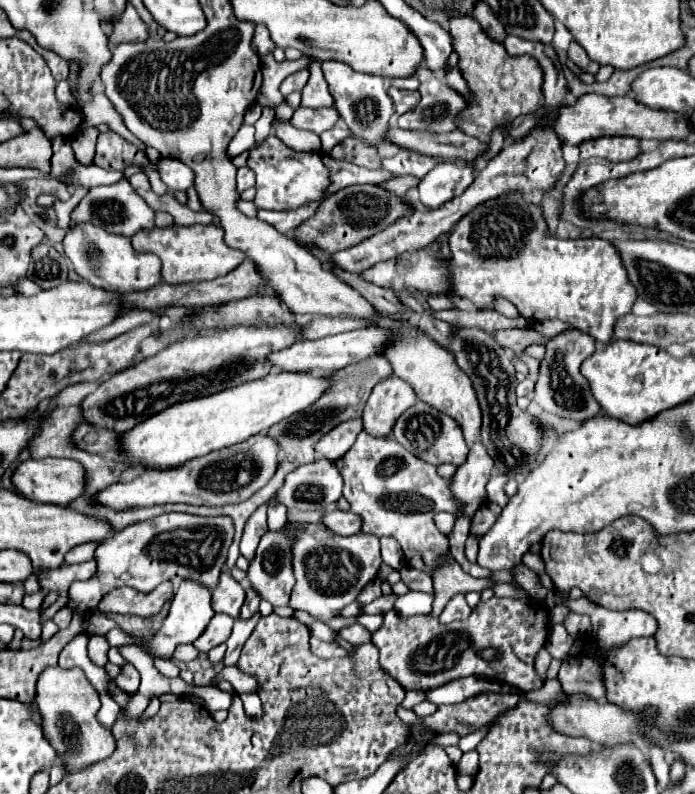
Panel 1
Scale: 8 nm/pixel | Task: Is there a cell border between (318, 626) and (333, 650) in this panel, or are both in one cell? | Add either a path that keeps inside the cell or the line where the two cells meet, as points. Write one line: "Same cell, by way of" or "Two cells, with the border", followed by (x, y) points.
Two cells, with the border (311, 636), (318, 637), (319, 639), (326, 641), (327, 643), (335, 642)

